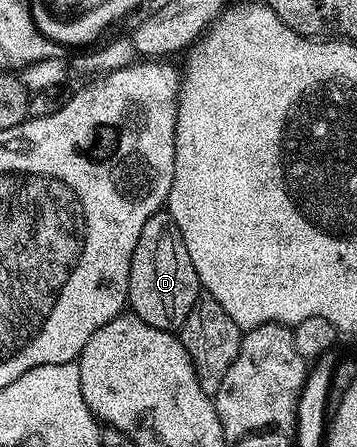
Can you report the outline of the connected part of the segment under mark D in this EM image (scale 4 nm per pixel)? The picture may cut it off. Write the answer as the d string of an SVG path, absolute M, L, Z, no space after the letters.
M168 210L156 211L147 217L143 233L131 257L131 273L127 277L127 303L132 314L138 315L155 329L176 332L187 321L187 313L199 302L203 288L191 265L191 253L183 245L183 233L170 217Z

